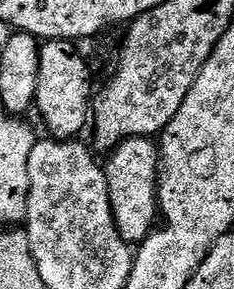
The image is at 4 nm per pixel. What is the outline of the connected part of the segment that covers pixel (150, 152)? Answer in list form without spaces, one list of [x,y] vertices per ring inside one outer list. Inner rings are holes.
[[[132,137],[117,146],[109,165],[104,166],[105,178],[109,180],[109,198],[113,218],[123,239],[140,243],[154,232],[159,217],[159,149],[148,137]],[[154,220],[154,225],[153,225]]]

